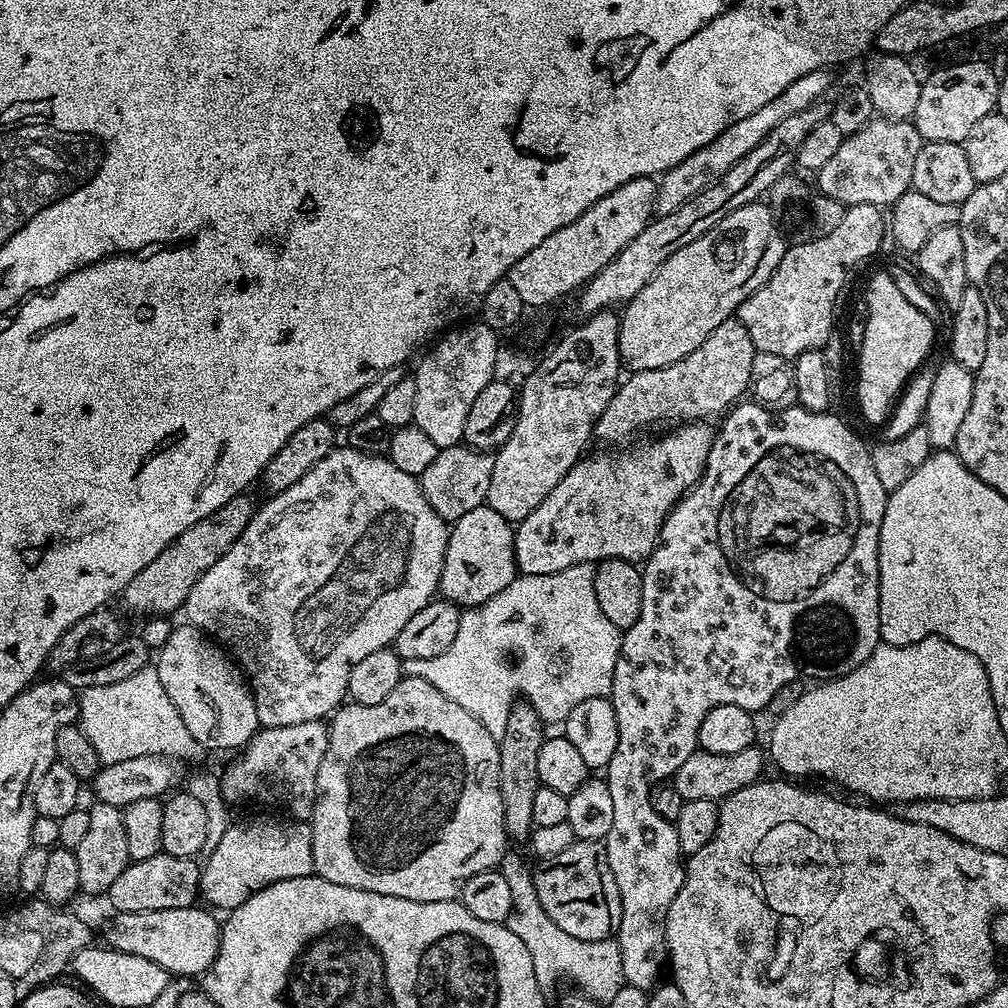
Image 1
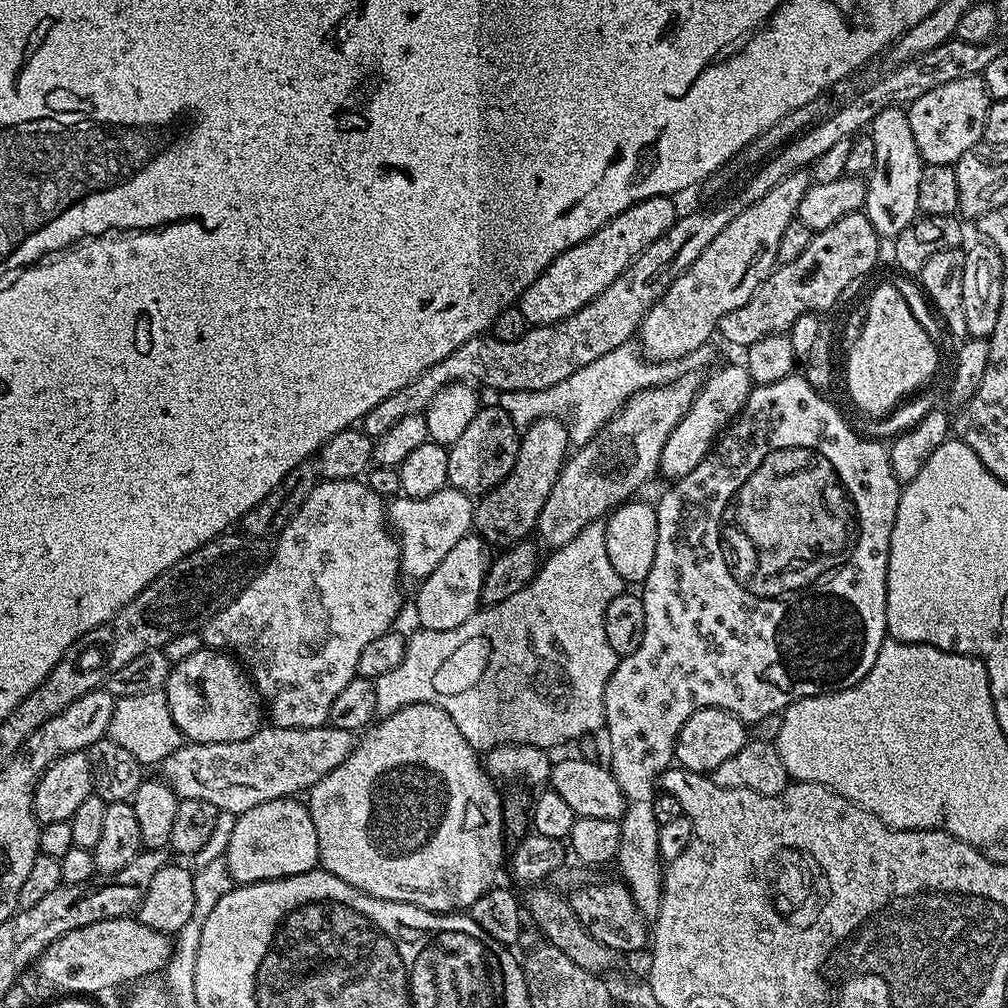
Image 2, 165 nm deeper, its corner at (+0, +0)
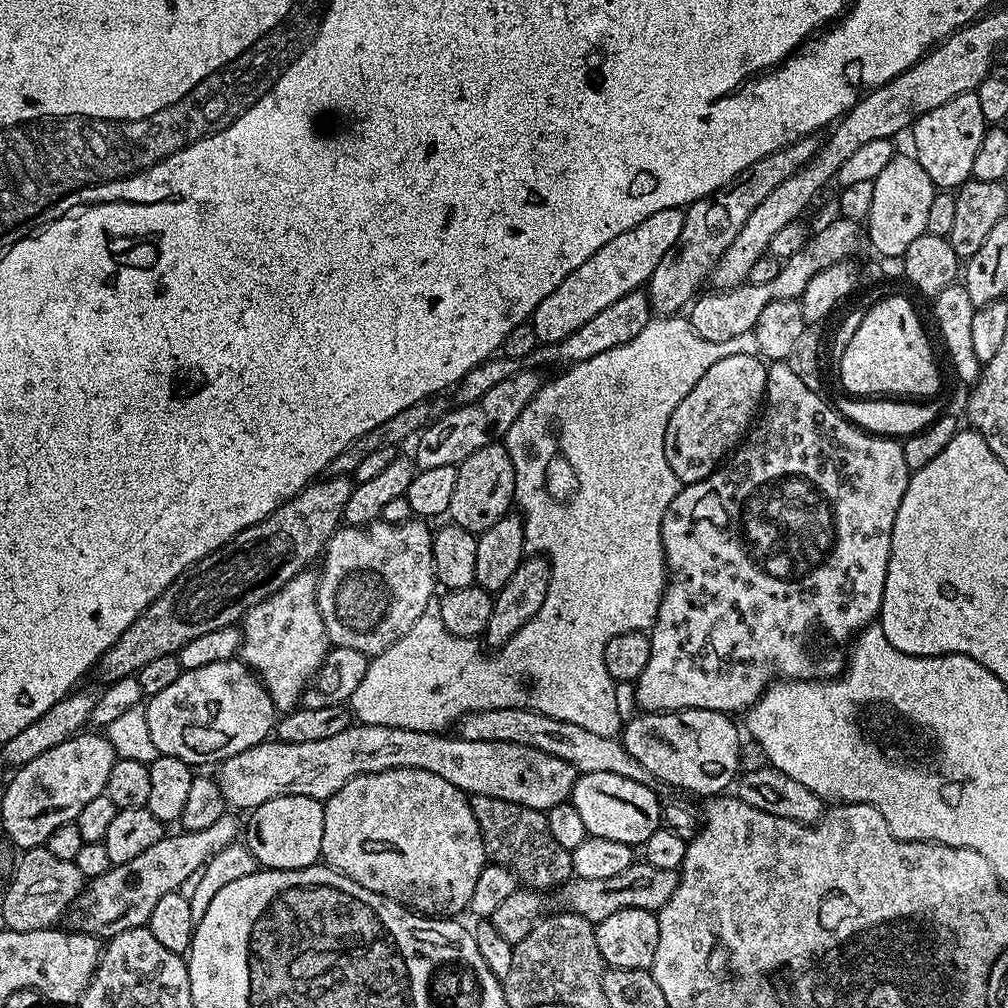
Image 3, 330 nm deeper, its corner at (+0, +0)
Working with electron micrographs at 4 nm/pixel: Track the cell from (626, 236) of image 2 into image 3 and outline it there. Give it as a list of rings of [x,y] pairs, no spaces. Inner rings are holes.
[[[667,208],[658,210],[658,214],[650,214],[646,222],[638,222],[626,234],[618,234],[618,238],[610,238],[602,250],[590,254],[578,270],[574,270],[554,290],[554,294],[546,294],[542,302],[533,310],[530,323],[537,341],[541,345],[557,344],[562,338],[574,334],[594,314],[602,314],[606,306],[618,302],[626,294],[643,289],[648,279],[654,274],[654,266],[662,262],[666,250],[678,242],[678,234],[682,234],[684,208]]]

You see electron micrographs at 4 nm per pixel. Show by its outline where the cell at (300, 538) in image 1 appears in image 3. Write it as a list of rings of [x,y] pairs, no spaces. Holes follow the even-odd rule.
[[[312,570],[300,572],[282,590],[258,602],[242,621],[239,659],[259,677],[280,714],[293,711],[301,703],[305,688],[312,683],[330,647],[316,605],[316,577]]]

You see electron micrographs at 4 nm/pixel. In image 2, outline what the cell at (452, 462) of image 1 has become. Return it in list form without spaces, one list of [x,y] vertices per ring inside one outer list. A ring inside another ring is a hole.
[[[445,486],[442,490],[429,496],[417,498],[400,494],[389,499],[386,504],[386,519],[395,535],[397,544],[400,546],[401,573],[405,577],[413,576],[413,581],[416,582],[426,579],[436,569],[438,562],[442,562],[442,558],[446,558],[446,553],[456,545],[458,538],[467,536],[473,531],[473,511],[473,497],[451,486]]]

